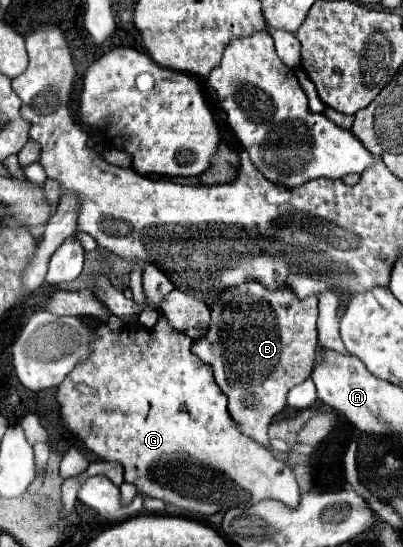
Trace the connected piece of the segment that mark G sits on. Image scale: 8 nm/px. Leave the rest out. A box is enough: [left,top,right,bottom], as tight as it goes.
[58,318,300,514]

